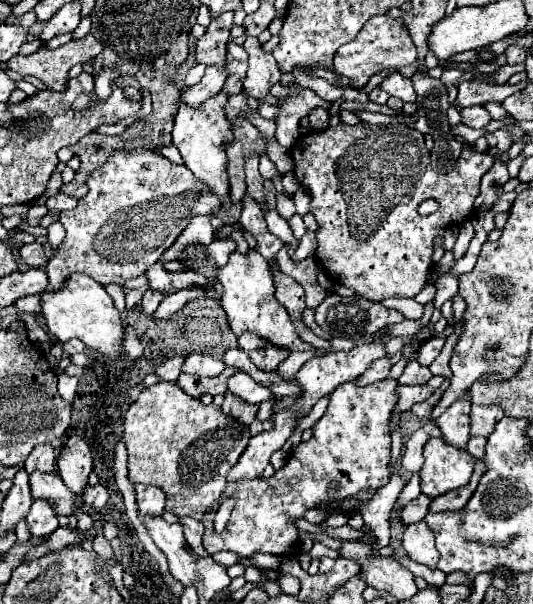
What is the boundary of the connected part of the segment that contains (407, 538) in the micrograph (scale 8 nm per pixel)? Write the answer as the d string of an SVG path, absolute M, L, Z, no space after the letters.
M420 520L416 524L406 526L404 530L404 538L402 538L402 546L408 552L408 556L424 566L434 568L438 562L440 553L434 546L434 536L432 530Z

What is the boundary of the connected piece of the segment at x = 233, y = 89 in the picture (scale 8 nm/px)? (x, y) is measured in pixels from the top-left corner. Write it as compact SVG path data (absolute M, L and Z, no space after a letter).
M232 60L228 66L228 80L226 80L226 94L240 94L242 92L242 82L244 82L244 72L246 72L248 64L246 62L236 62Z

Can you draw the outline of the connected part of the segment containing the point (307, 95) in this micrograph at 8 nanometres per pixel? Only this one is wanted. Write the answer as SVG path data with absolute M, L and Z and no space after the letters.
M300 86L288 88L288 90L292 92L292 96L288 100L280 100L282 108L278 108L278 120L276 120L278 134L276 134L276 140L282 146L292 148L298 140L300 120L308 114L308 110L314 108L314 106L322 106L324 110L328 110L332 106L332 102L322 100L316 92L300 88Z

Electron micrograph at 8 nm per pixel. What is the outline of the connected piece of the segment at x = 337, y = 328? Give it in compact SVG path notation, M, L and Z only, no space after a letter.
M328 294L324 298L324 302L318 306L316 314L314 314L314 320L316 324L328 332L328 334L334 334L334 336L342 336L342 338L352 338L352 340L358 340L366 334L376 334L380 332L382 328L394 324L394 322L402 322L406 320L400 312L396 310L386 310L382 304L378 302L372 302L372 300L366 300L366 298L360 298L360 296L340 296L340 294Z

